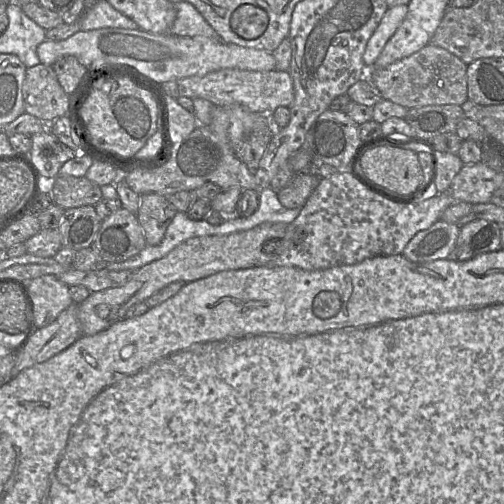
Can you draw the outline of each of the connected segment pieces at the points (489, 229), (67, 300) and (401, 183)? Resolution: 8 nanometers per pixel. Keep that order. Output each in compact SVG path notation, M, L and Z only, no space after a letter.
M475 219L461 227L455 247L448 259L463 262L477 255L501 249L501 230L499 223Z
M43 275L27 282L33 303L33 329L51 324L72 303L69 286L55 275Z
M409 143L405 147L382 145L367 150L360 161L360 175L386 193L401 197L421 188L431 173L431 155L427 146Z

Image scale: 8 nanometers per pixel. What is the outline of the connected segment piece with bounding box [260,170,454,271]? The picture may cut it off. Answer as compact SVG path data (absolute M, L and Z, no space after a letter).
M346 170L338 171L329 177L320 179L317 188L308 198L299 215L287 225L280 255L277 255L277 241L269 240L265 243L263 252L267 255L271 254L271 246L273 246L274 258L260 266L270 268L295 267L306 271L316 271L357 264L376 256L402 254L413 236L440 220L445 209L453 202L449 192L446 192L428 199L422 199L415 204L397 204L369 191Z

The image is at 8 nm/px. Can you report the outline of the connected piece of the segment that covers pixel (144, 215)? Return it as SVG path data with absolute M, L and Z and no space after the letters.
M156 193L140 195L137 218L143 228L147 245L156 246L163 240L176 213L167 197Z

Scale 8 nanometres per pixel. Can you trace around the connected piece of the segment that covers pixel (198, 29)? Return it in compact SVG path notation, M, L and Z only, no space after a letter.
M185 1L174 4L176 18L168 34L182 37L204 36L214 42L223 42L196 8Z

